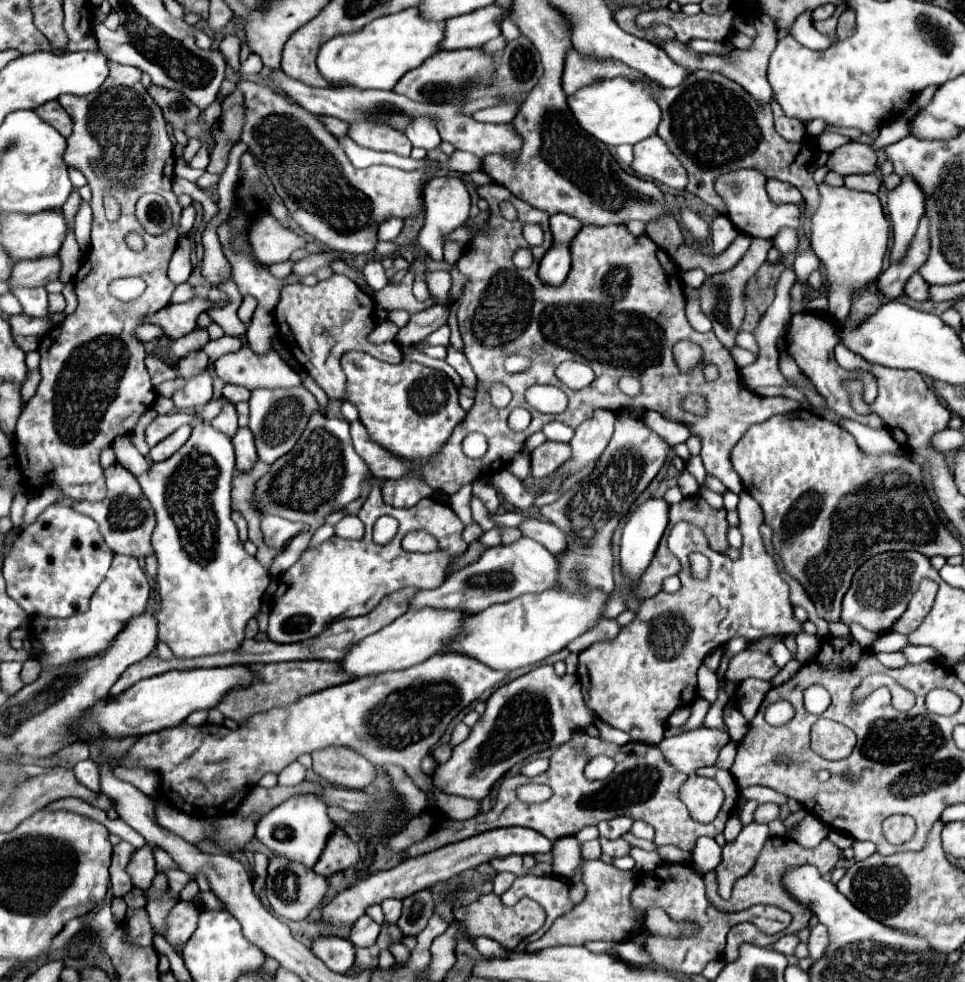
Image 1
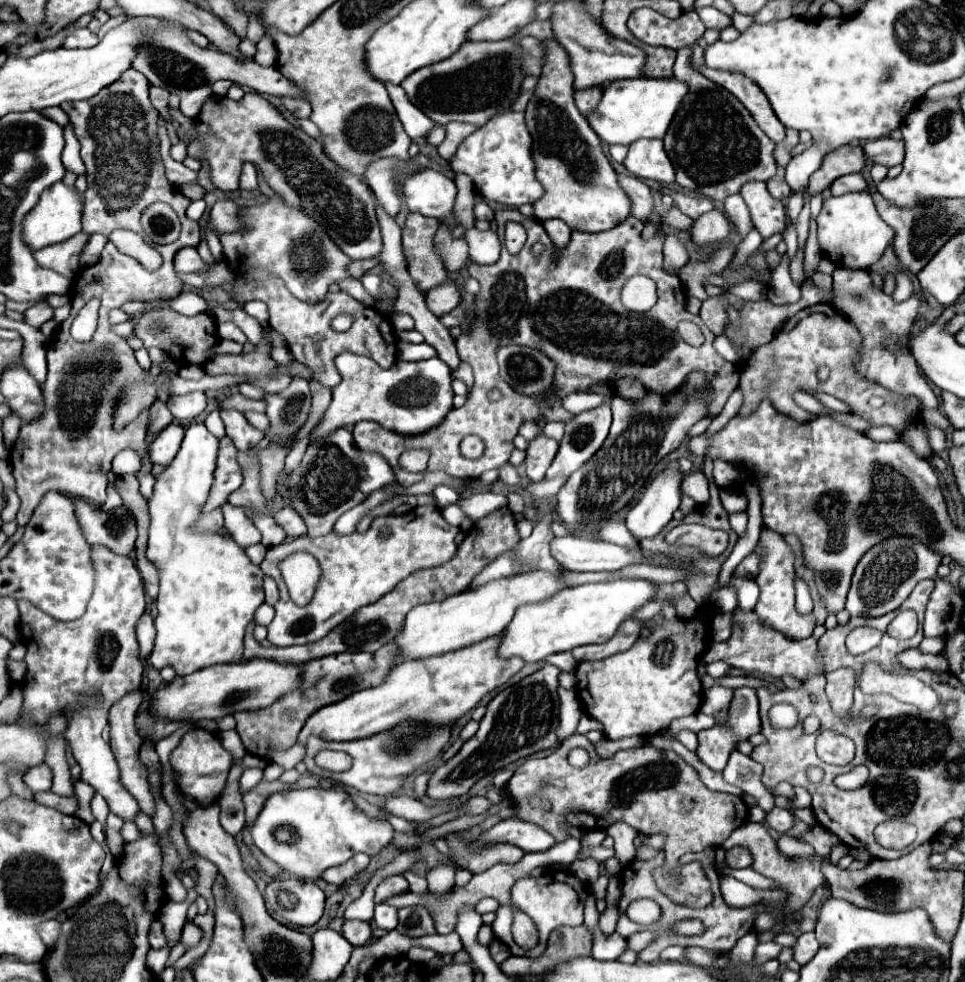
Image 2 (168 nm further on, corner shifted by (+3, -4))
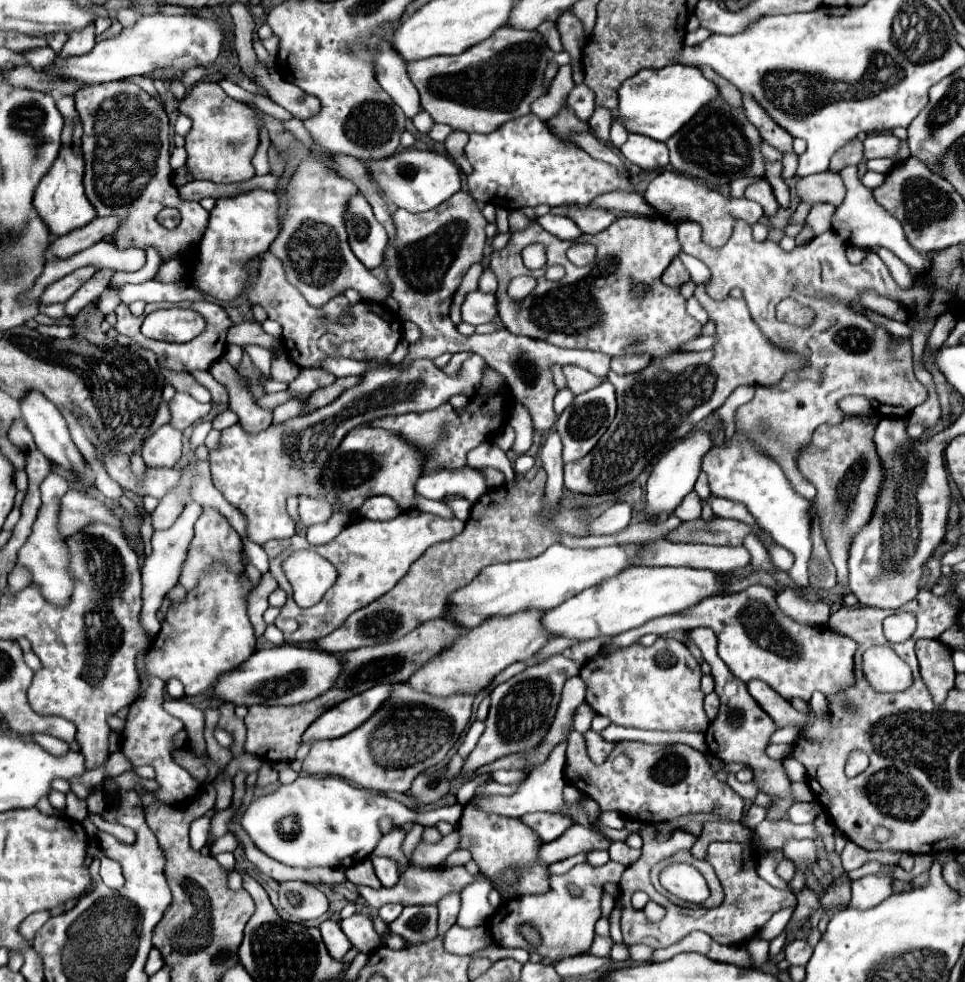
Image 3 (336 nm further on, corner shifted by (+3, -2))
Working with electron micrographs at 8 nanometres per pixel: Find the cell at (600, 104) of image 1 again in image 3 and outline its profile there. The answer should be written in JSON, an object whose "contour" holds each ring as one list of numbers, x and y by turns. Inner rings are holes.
{"contour":[[670,65,662,69,644,69,638,75,626,79,618,89,620,105,618,119,630,133,640,133,658,141,668,141,678,129,682,129,710,99,718,97,718,87,702,75,698,67]]}

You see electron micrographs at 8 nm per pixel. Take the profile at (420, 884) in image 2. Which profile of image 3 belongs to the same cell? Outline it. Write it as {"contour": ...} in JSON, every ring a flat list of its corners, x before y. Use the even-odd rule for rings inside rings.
{"contour":[[402,827,392,829,390,833,386,833,386,835,380,839,378,847,374,849,374,855,382,855,382,857,386,855,386,857,394,859,398,865,404,865,404,863,406,863,406,857,404,857,404,853,402,853,402,849,400,849,404,837,406,837,406,831,404,831]]}

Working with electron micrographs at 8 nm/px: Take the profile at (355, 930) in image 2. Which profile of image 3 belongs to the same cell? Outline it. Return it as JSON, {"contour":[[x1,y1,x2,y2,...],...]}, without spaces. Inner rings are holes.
{"contour":[[356,913,348,919,340,921,342,931,350,939,350,943,362,951,362,953,372,953,380,945,380,935,372,927,372,919,368,915]]}

